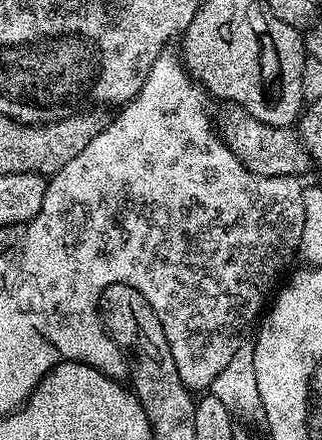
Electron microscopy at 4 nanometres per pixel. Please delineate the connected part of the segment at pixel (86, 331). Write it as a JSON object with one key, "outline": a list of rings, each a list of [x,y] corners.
{"outline":[[[164,51],[160,54],[160,58],[156,58],[156,62],[152,62],[152,70],[148,70],[148,78],[144,86],[134,95],[133,100],[121,105],[119,112],[122,113],[115,120],[111,119],[106,127],[100,129],[96,138],[92,138],[92,142],[88,142],[88,146],[84,146],[84,150],[80,150],[80,154],[76,154],[76,158],[68,162],[68,166],[64,166],[47,179],[44,206],[40,206],[40,214],[36,214],[36,218],[32,218],[29,224],[25,225],[22,234],[20,268],[22,264],[22,284],[26,287],[26,296],[30,299],[31,310],[34,311],[33,319],[36,321],[37,335],[45,343],[52,345],[62,360],[75,360],[84,366],[92,366],[92,370],[100,370],[100,374],[119,382],[127,379],[126,354],[106,333],[102,316],[98,312],[100,298],[110,284],[127,284],[140,290],[140,294],[148,298],[152,310],[156,310],[161,315],[164,338],[168,338],[168,346],[172,350],[172,358],[176,362],[176,370],[180,370],[180,378],[184,386],[191,390],[197,390],[197,388],[206,390],[216,378],[216,374],[220,374],[220,370],[224,370],[224,366],[232,362],[232,354],[236,354],[238,347],[244,343],[245,336],[242,335],[250,327],[250,331],[255,327],[272,293],[283,279],[282,271],[289,266],[290,259],[301,249],[304,234],[304,194],[302,193],[304,184],[301,179],[293,176],[252,174],[252,170],[243,166],[240,158],[236,158],[236,154],[232,154],[229,146],[222,141],[212,116],[206,113],[210,108],[209,102],[211,103],[206,89],[186,71],[185,64],[180,62],[175,53],[173,56],[172,52]]]}

